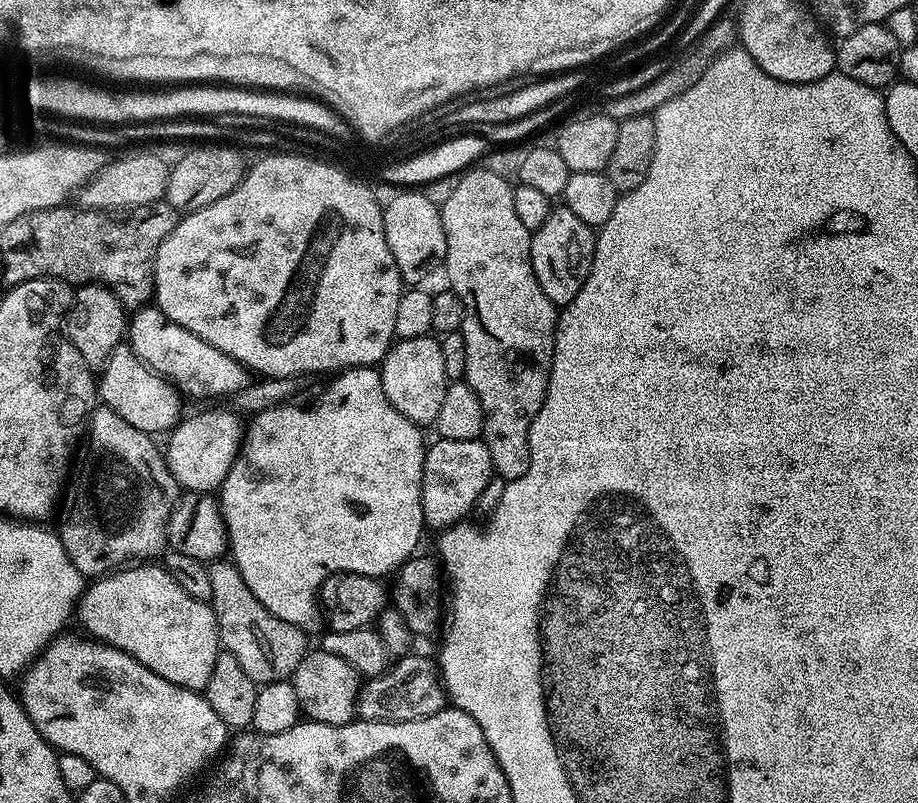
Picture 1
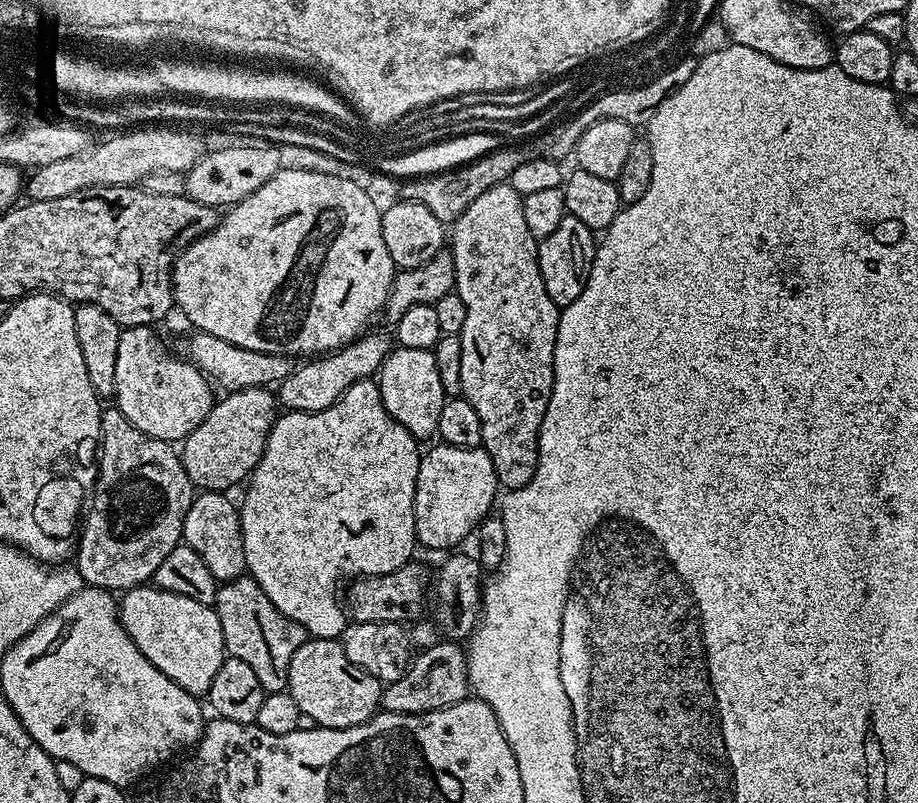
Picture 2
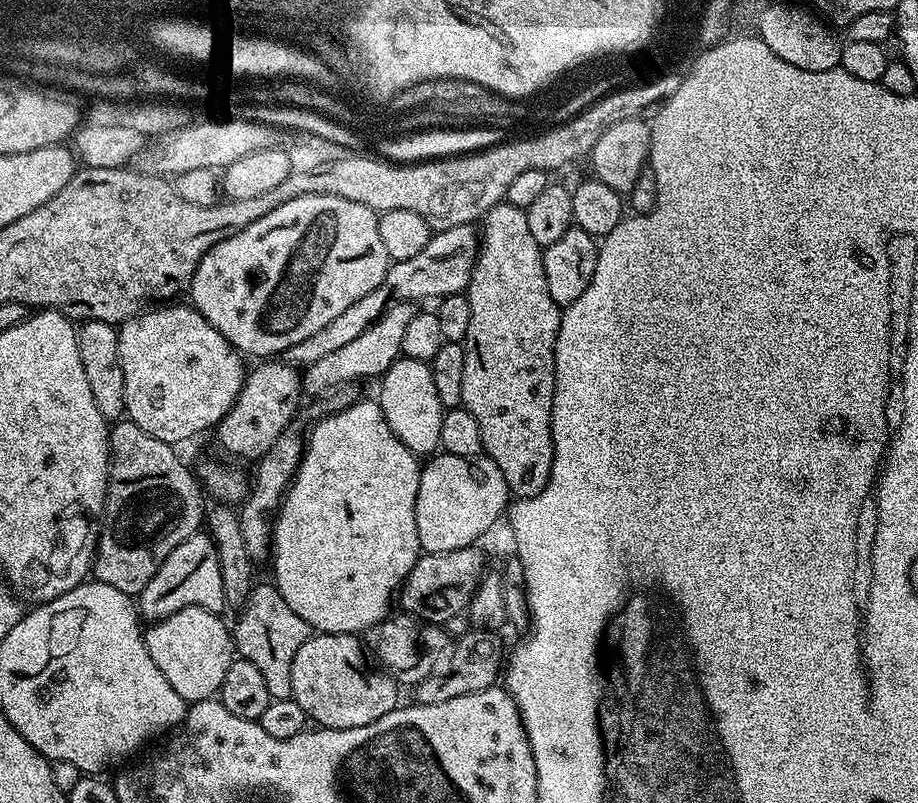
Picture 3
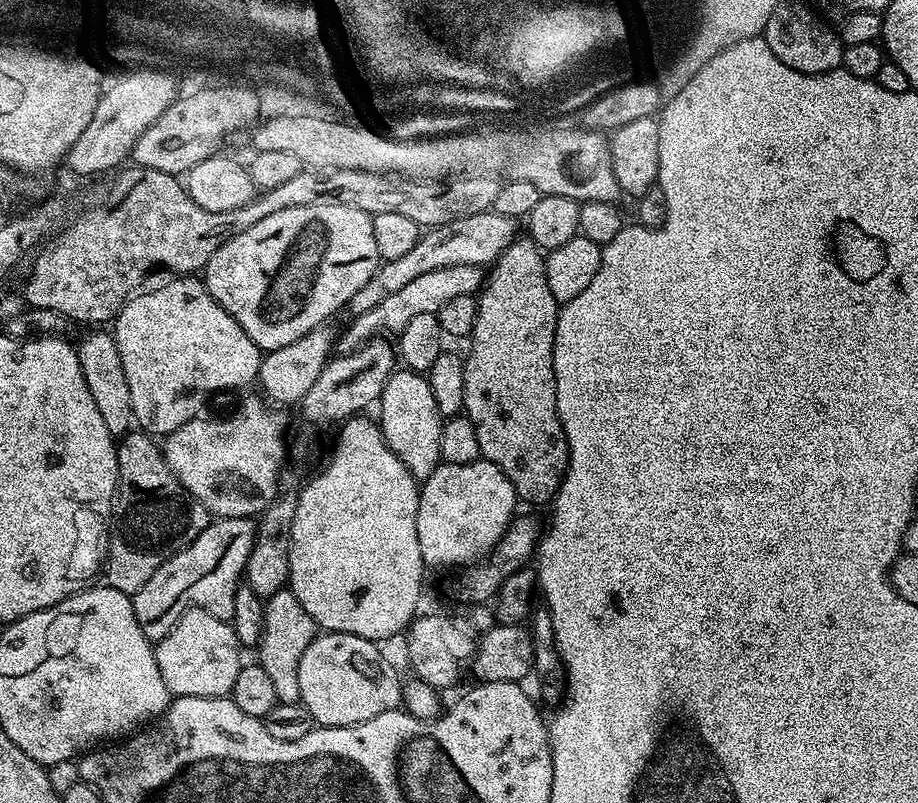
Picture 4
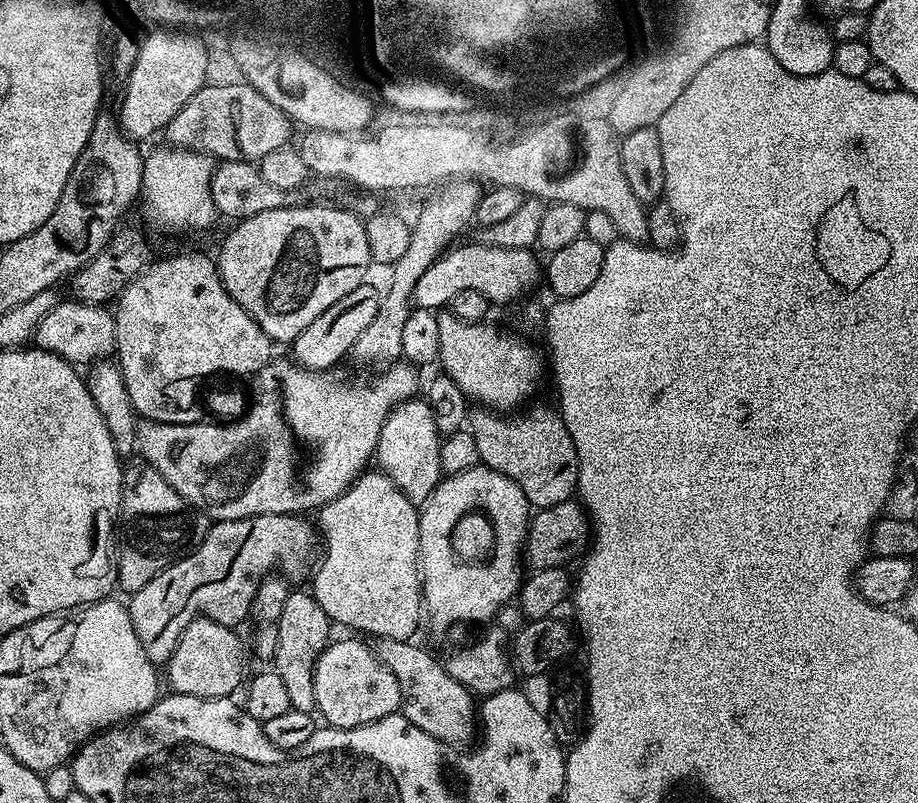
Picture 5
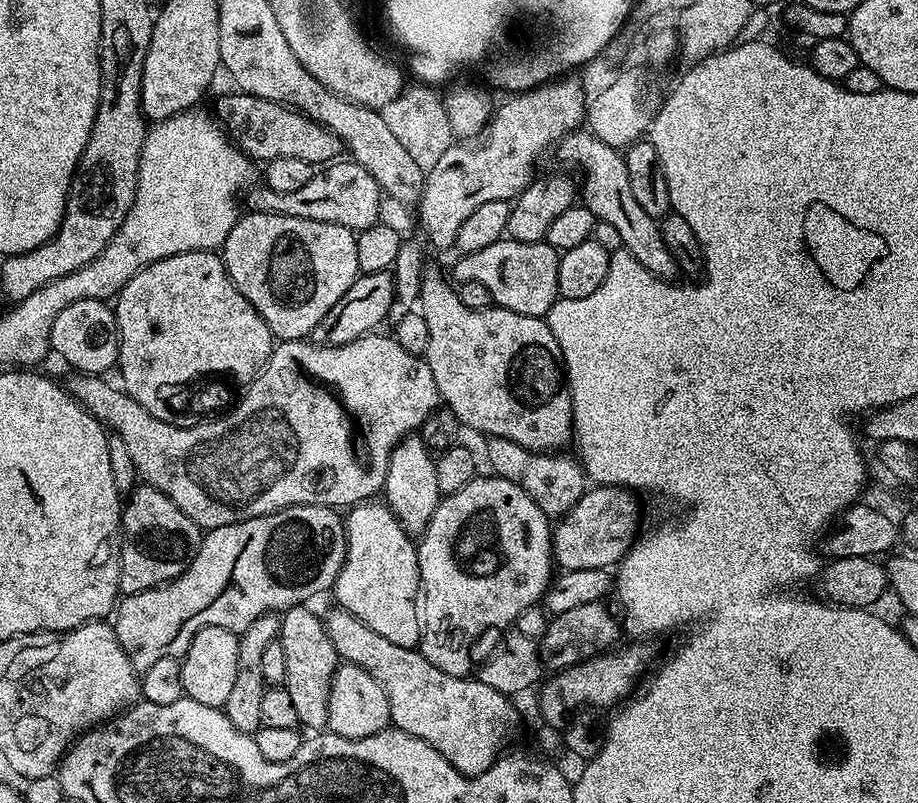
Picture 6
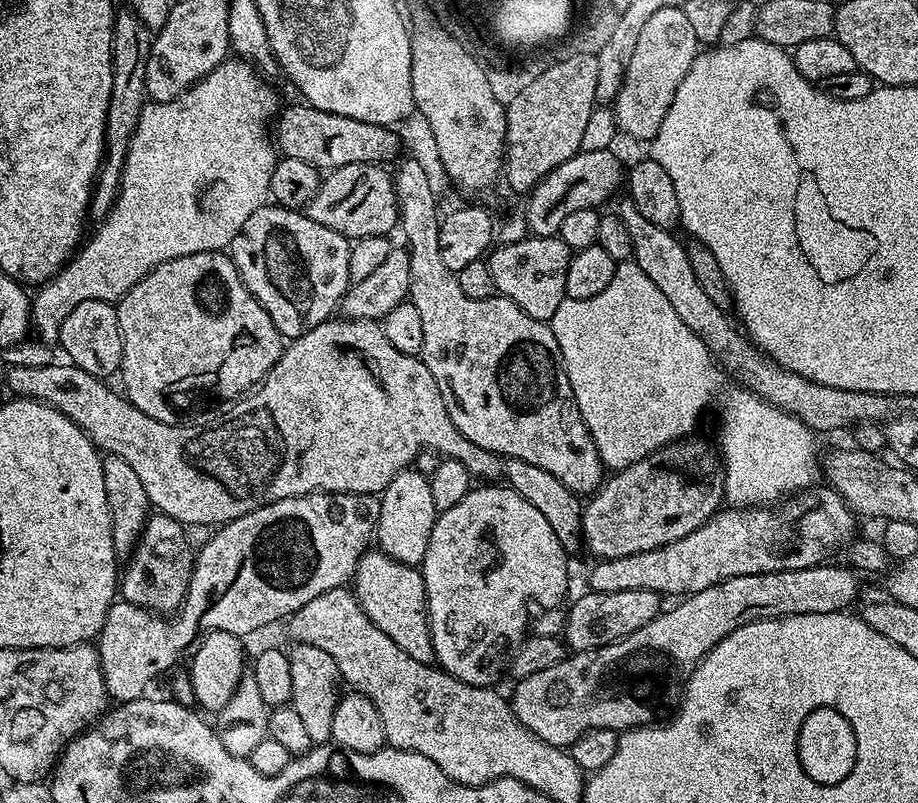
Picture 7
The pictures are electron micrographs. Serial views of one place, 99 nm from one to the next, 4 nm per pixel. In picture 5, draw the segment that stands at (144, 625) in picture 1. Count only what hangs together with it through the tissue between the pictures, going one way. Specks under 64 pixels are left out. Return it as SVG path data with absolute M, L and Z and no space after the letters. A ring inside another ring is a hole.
M197 616L195 620L192 620L191 622L188 623L186 626L186 630L182 630L182 634L178 638L178 642L174 646L174 650L172 651L172 656L170 659L166 661L166 668L168 668L168 684L173 693L178 696L197 696L198 698L206 698L209 700L210 698L214 698L215 696L222 696L225 698L231 697L233 695L232 691L235 690L236 687L239 686L240 684L240 679L241 684L242 681L245 679L244 676L244 652L246 656L246 648L244 645L244 648L242 645L240 645L240 640L238 637L235 636L233 629L229 627L229 625L226 624L219 624L218 622L214 622L213 620L210 619L209 616Z

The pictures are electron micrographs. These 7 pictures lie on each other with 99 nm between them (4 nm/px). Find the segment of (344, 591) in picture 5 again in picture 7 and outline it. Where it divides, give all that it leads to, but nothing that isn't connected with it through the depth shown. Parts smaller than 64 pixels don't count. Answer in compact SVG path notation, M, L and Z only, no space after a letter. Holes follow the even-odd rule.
M369 550L360 559L354 577L356 600L362 606L366 618L386 634L414 662L436 664L432 635L428 629L428 599L424 585L424 573L419 567L400 564L394 557L379 550Z

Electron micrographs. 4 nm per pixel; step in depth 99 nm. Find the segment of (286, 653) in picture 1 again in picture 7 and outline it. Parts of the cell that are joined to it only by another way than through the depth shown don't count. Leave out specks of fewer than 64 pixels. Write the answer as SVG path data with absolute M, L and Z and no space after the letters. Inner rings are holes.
M293 643L291 647L288 652L292 695L290 703L298 714L298 719L302 721L302 727L310 733L313 745L327 745L334 730L334 710L342 695L338 662L334 662L334 658L326 654L326 650L318 650L318 646Z

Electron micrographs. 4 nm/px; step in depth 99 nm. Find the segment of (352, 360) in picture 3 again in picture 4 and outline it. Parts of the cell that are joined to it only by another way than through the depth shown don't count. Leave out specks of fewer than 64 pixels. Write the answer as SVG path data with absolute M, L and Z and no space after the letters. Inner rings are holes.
M446 266L442 270L430 270L429 273L414 278L414 282L408 283L407 286L394 290L394 294L386 294L386 298L382 298L378 306L366 310L366 314L351 317L352 325L341 336L339 333L335 337L335 351L345 356L362 347L367 340L383 337L388 332L399 334L408 325L410 318L415 318L417 314L436 314L438 310L442 310L442 306L446 306L446 302L450 302L450 298L459 298L461 294L476 296L481 291L485 279L486 272L481 266Z

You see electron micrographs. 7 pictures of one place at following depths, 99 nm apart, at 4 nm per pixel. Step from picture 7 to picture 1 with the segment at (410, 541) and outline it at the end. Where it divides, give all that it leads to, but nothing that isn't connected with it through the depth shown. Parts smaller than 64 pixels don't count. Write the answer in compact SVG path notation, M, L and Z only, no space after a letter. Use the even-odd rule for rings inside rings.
M435 335L419 336L418 338L397 339L384 355L378 371L382 378L382 390L386 390L386 398L410 422L421 426L435 425L438 409L442 406L442 398L450 383L444 371L440 341Z

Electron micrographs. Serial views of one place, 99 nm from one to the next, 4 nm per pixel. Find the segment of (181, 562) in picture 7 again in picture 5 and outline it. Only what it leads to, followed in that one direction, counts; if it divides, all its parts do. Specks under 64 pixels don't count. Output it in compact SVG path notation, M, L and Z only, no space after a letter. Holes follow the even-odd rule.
M142 458L133 459L132 462L132 465L124 468L124 489L118 517L119 544L114 556L116 583L119 591L125 594L142 590L150 578L197 548L210 527L208 517L187 504L182 494L178 494L178 490L174 490L174 486L170 486L170 482L166 482L158 470L154 470L154 466Z

